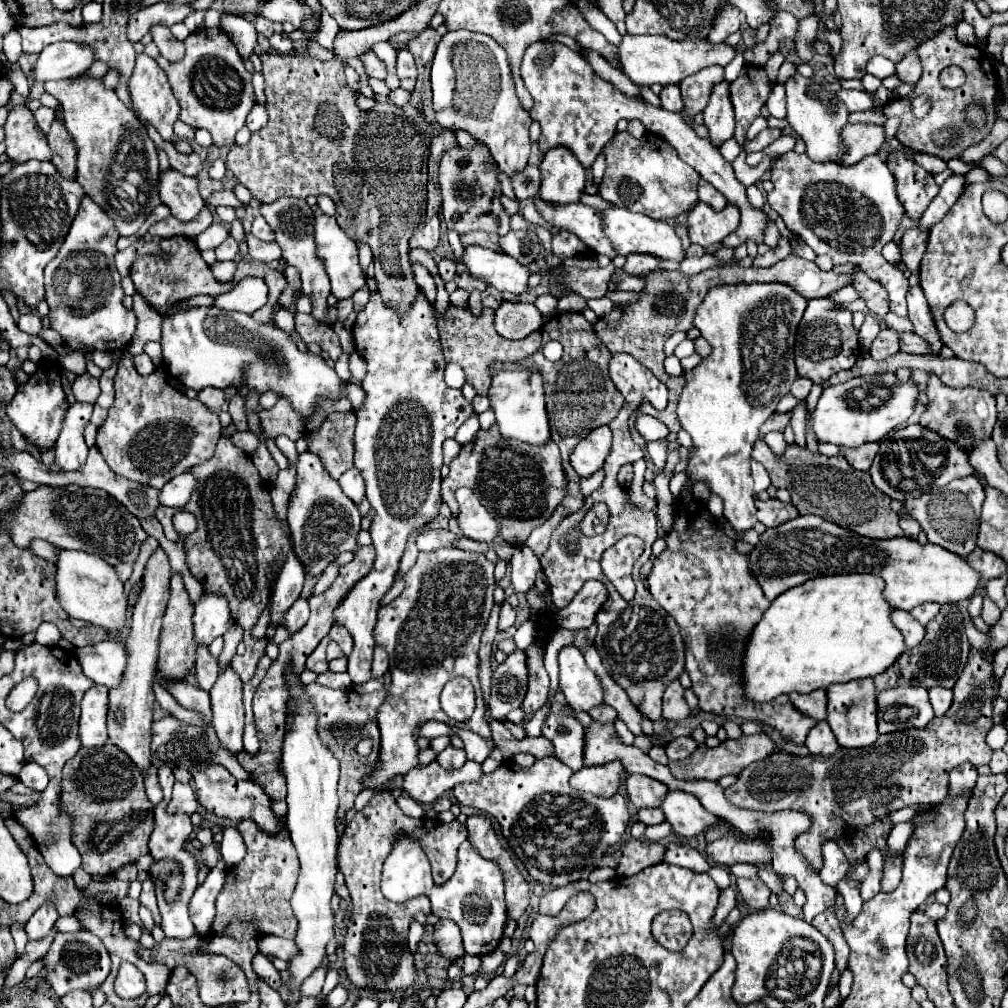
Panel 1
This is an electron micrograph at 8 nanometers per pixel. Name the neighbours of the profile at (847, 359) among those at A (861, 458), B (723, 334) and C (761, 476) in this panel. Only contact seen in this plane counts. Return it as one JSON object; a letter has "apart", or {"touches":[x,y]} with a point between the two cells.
{"A":"apart","B":{"touches":[794,339]},"C":"apart"}

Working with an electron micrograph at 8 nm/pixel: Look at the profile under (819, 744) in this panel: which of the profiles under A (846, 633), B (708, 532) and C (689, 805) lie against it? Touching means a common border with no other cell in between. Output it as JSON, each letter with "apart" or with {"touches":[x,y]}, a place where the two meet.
{"A":"apart","B":{"touches":[808,731]},"C":"apart"}

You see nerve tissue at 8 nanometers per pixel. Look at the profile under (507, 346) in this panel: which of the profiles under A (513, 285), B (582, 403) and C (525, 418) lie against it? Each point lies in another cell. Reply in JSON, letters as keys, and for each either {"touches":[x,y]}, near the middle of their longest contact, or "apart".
{"A":"apart","B":{"touches":[536,351]},"C":{"touches":[489,386]}}

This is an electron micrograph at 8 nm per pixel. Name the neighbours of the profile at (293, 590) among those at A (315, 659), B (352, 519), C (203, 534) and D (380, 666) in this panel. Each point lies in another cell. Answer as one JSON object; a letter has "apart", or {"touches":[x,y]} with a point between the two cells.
{"A":"apart","B":{"touches":[298,556]},"C":{"touches":[287,550]},"D":"apart"}

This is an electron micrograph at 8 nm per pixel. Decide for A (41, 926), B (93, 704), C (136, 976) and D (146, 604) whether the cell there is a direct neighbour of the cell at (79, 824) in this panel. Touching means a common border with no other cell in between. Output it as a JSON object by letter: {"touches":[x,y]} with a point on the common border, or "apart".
{"A":"apart","B":{"touches":[95,747]},"C":"apart","D":{"touches":[127,755]}}

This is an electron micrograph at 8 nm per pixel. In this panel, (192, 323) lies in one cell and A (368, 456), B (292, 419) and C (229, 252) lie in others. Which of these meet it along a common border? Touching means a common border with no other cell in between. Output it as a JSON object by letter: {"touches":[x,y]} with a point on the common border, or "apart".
{"A":{"touches":[365,397]},"B":{"touches":[293,406]},"C":"apart"}

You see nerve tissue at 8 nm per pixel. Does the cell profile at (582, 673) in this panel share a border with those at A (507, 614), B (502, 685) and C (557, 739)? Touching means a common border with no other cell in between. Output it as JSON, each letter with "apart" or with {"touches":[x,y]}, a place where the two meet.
{"A":"apart","B":"apart","C":{"touches":[564,698]}}

